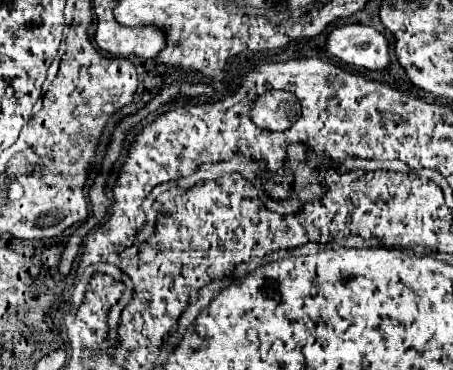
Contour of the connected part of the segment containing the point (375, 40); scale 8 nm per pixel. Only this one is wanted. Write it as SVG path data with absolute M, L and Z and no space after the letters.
M361 24L333 28L327 40L327 50L345 64L367 70L385 70L391 62L387 38L375 28Z

